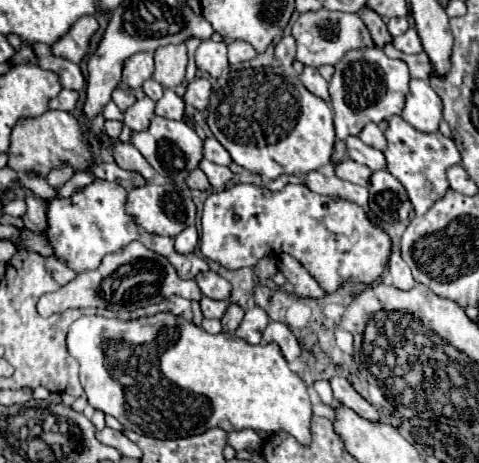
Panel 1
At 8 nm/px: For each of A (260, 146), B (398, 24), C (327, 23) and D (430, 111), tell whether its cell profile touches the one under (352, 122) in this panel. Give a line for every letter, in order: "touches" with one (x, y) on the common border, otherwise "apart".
A: touches (332, 121)
B: apart
C: touches (351, 50)
D: touches (405, 96)

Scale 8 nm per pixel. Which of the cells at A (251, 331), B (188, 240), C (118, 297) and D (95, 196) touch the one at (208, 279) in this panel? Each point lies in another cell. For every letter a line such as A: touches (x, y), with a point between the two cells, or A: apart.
A: apart
B: apart
C: touches (198, 286)
D: touches (199, 272)

